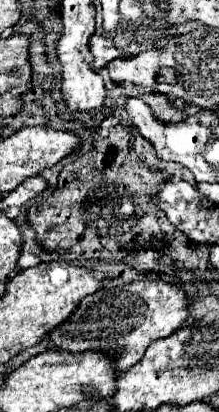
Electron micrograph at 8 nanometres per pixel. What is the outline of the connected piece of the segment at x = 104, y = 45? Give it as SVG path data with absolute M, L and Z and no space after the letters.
M92 35L92 37L90 37L90 41L88 41L88 49L90 49L92 57L94 57L92 65L94 65L96 69L102 69L102 67L104 67L108 61L112 61L112 59L126 57L124 53L120 53L120 51L114 47L112 39L98 37L98 35Z

